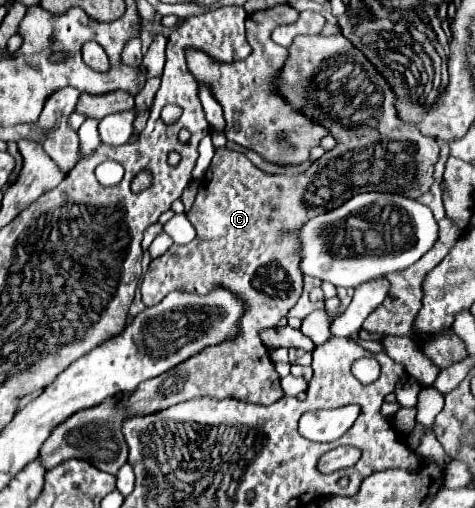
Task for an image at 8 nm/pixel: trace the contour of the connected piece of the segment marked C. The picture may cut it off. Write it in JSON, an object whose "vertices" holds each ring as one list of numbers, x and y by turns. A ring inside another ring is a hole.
{"vertices":[[343,34,335,36,299,36,289,48,289,60,281,72,279,92,297,108,301,108,307,116,315,118,323,126,331,130,337,138,337,146,313,162,299,176,273,176,265,174,251,164,251,160,243,152,221,148,215,152,209,170,205,172,193,208,187,212,187,218,197,230,193,242,185,246,171,246,163,256,151,260,149,270,141,282,141,294,145,306,153,306,161,302,173,290,187,290,199,296,209,294,217,288,227,288,235,296,239,296,245,304,245,314,239,320,239,334,233,340,207,346,199,354,191,356,187,362,167,370,159,378,151,378,151,382,143,382,139,390,127,396,121,406,107,400,99,406,79,410,63,426,57,426,47,442,43,442,43,450,39,450,39,462,43,462,45,470,61,464,69,458,81,458,91,462,95,468,117,474,117,470,127,462,127,446,121,438,121,420,129,414,153,414,165,410,177,402,191,400,197,396,213,396,225,398,233,396,239,400,247,400,253,404,273,404,283,396,279,374,271,362,267,348,263,346,259,334,275,326,281,318,287,316,289,308,299,300,303,288,303,274,299,270,297,256,297,240,295,238,279,238,281,230,297,230,309,218,333,210,353,198,359,192,395,192,405,194,409,198,419,198,433,184,433,166,439,158,439,144,435,138,427,138,415,122,403,122,397,110,397,98,391,90,391,84,367,62,365,54,351,46,351,42]]}

